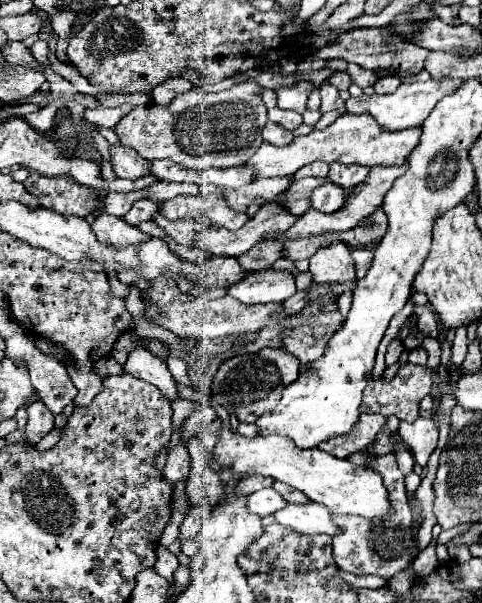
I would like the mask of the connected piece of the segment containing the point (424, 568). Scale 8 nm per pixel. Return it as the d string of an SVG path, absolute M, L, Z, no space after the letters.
M435 525L433 527L433 537L435 539L432 539L431 543L417 554L417 557L412 563L412 568L417 578L422 579L429 576L439 566L435 551L437 535L439 533L441 533L441 527Z

